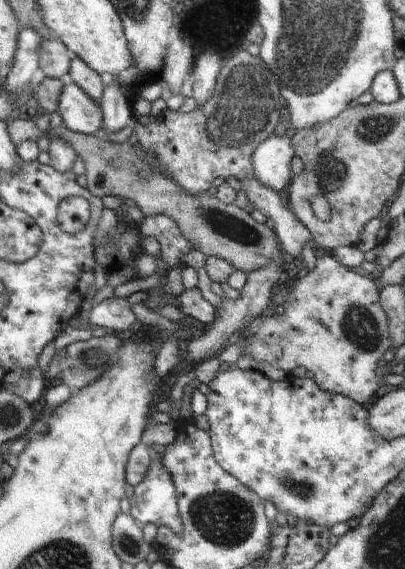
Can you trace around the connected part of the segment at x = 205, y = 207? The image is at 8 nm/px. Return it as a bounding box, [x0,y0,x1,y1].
[48,124,285,274]

